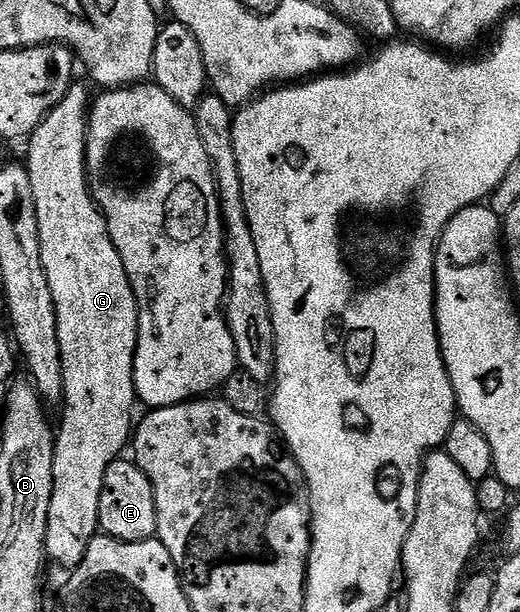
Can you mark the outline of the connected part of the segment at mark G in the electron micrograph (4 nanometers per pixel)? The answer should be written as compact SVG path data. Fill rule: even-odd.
M74 82L67 90L65 97L50 108L43 118L41 125L28 137L29 160L27 167L31 178L32 190L35 194L35 206L39 218L39 242L43 254L43 270L47 270L47 282L51 285L51 294L55 298L55 314L57 315L57 329L59 330L59 350L63 358L63 407L61 412L61 428L56 429L53 441L53 489L51 490L51 510L47 510L47 534L45 535L45 554L50 561L53 560L64 570L78 568L87 554L87 546L99 532L99 494L103 494L103 478L107 478L107 466L111 466L122 455L121 452L130 447L131 437L135 431L135 416L133 420L133 407L138 407L137 387L133 377L133 363L137 353L137 331L139 330L139 314L137 313L137 296L129 281L123 258L115 246L109 233L109 224L105 221L105 213L97 205L93 196L93 189L89 187L89 169L85 167L85 151L89 145L89 110L91 95L81 82Z

